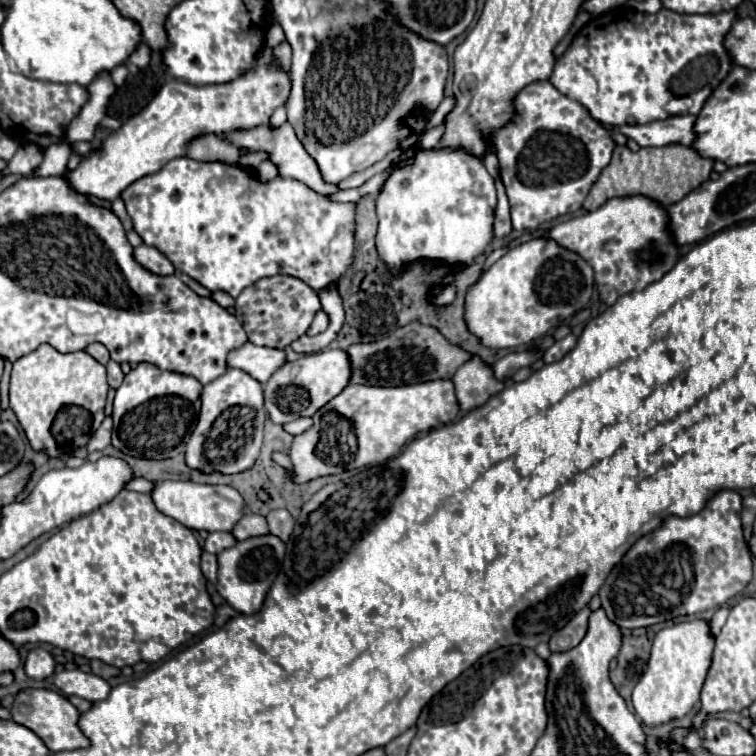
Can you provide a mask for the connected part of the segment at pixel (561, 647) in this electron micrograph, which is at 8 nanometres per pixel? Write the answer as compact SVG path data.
M585 607L561 631L557 631L557 635L553 635L551 641L549 641L551 651L553 653L563 653L563 651L569 651L569 649L577 647L587 633L589 615L591 615L591 611L589 611L589 607Z

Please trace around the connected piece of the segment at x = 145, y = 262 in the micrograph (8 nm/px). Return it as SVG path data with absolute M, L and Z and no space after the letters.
M145 243L133 249L133 257L139 265L143 265L145 269L149 269L155 275L173 275L173 271L175 271L165 255L161 255L155 247L149 247Z

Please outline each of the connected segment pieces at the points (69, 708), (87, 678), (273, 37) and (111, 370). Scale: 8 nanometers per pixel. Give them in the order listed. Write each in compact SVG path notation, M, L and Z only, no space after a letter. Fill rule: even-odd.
M21 689L11 705L11 717L13 721L29 727L33 733L37 733L43 743L49 747L49 751L67 751L67 749L79 749L79 747L87 747L89 739L81 733L81 729L77 727L77 719L79 719L79 711L67 701L67 697L63 697L57 691L51 689Z
M79 669L73 671L61 671L55 675L55 687L63 695L77 695L87 701L101 701L109 695L111 687L103 677L97 677L93 673L83 673Z
M275 23L270 27L266 33L266 42L271 47L274 48L285 40L285 35L278 23Z
M109 361L107 363L107 375L109 375L109 385L113 389L117 389L123 383L123 371L121 371L121 367L119 367L117 361Z

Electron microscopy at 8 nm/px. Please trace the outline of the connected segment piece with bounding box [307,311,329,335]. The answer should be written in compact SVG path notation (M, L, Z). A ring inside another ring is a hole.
M319 311L319 313L315 315L315 319L313 319L313 323L311 323L311 327L309 327L307 333L309 333L309 335L317 335L317 333L325 331L327 323L329 323L329 317L325 315L325 311Z

